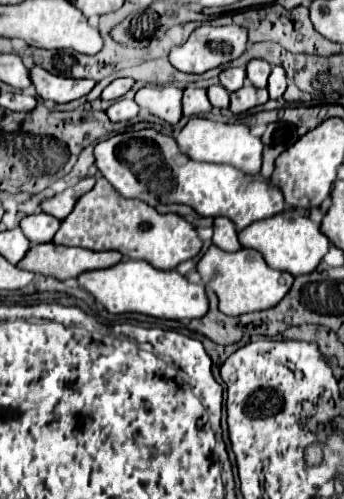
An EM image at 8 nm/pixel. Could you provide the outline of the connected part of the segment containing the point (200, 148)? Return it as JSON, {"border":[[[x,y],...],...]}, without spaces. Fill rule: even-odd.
{"border":[[[191,118],[183,130],[175,136],[175,142],[183,154],[197,162],[233,164],[237,170],[247,174],[257,174],[261,170],[261,150],[263,144],[257,136],[251,136],[249,128],[243,124],[223,124],[205,118]]]}

